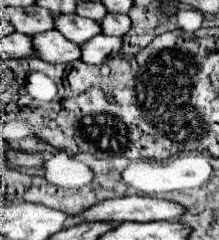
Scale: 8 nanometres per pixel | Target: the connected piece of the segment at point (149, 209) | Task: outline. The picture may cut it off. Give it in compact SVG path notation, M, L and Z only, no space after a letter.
M121 196L95 204L85 210L79 220L87 222L151 222L151 220L179 220L185 214L185 208L171 200L159 200L149 196Z

